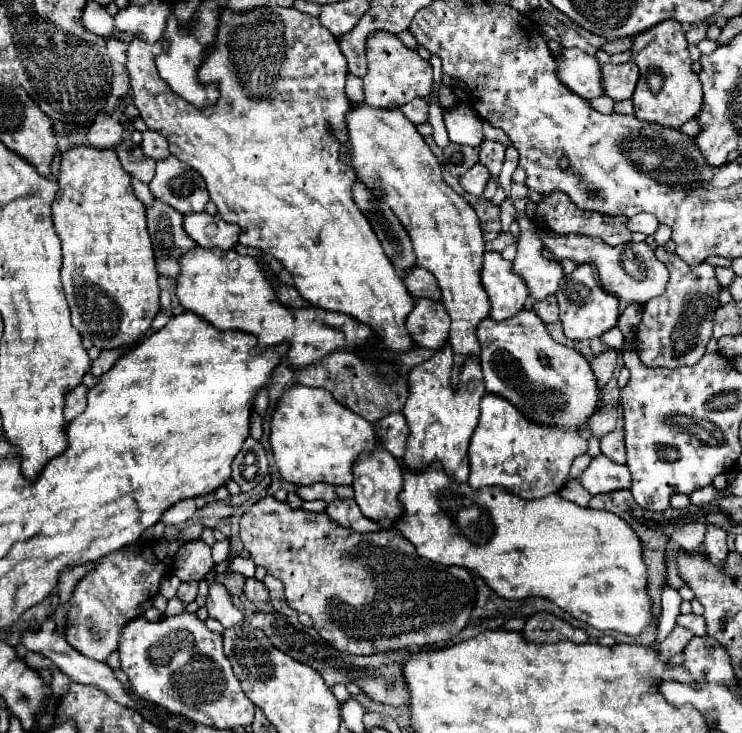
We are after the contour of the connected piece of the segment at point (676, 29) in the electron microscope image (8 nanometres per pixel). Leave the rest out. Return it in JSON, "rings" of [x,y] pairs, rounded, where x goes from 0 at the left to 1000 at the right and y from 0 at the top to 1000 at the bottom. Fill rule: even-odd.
{"rings":[[[895,27],[887,35],[852,52],[849,65],[852,85],[863,95],[863,106],[854,123],[854,158],[860,164],[916,175],[922,166],[933,164],[946,145],[946,117],[938,98],[933,98],[933,82],[927,76],[927,60],[922,52],[919,33],[911,27]]]}

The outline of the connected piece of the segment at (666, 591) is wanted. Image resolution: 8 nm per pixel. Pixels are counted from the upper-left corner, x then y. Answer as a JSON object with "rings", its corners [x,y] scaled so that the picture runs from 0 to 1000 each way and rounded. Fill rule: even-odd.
{"rings":[[[895,797],[892,799],[892,838],[889,838],[889,849],[887,849],[884,876],[879,879],[879,884],[884,884],[908,859],[911,846],[916,840],[916,824],[919,824],[919,816],[916,816],[914,805]]]}

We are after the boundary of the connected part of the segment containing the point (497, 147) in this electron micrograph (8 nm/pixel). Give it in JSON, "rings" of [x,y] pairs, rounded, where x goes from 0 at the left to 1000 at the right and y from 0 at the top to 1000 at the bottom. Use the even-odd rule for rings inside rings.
{"rings":[[[650,191],[644,221],[652,224],[660,232],[660,237],[668,243],[674,237],[677,224],[679,224],[679,199],[666,191]]]}

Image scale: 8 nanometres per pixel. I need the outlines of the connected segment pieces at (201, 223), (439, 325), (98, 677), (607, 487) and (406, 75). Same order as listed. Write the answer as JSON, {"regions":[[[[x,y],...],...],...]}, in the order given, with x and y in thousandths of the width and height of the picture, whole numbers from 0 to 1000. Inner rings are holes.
{"regions":[[[[280,289],[248,292],[248,314],[270,338],[310,341],[321,330],[323,311]]],[[[569,407],[558,412],[558,420],[547,434],[547,447],[561,472],[588,477],[604,461],[606,431],[596,412]]],[[[67,843],[57,851],[57,857],[54,857],[51,862],[32,862],[30,879],[32,879],[40,889],[54,889],[57,895],[67,898],[67,900],[70,900],[70,903],[73,903],[73,906],[75,906],[75,909],[78,909],[97,930],[129,936],[129,939],[135,939],[137,944],[143,944],[151,955],[156,955],[156,958],[162,958],[162,960],[167,960],[167,963],[173,963],[173,966],[181,966],[181,969],[189,966],[186,958],[181,958],[181,955],[173,950],[170,939],[156,928],[151,911],[148,911],[146,906],[140,906],[140,903],[132,903],[132,900],[124,900],[124,898],[111,895],[111,892],[102,889],[94,879],[89,879],[89,870],[86,870],[84,865],[75,865],[75,854],[73,854],[73,849],[70,849]]],[[[814,619],[801,622],[795,636],[779,652],[784,666],[792,668],[798,677],[811,674],[811,671],[849,666],[849,655],[852,652],[849,652],[844,633],[830,633],[822,625],[817,625]]],[[[507,41],[493,52],[493,79],[496,101],[491,104],[491,139],[504,147],[520,147],[526,142],[547,142],[563,131],[577,134],[582,126],[582,90],[569,82],[563,71],[547,65],[534,46]]]]}

